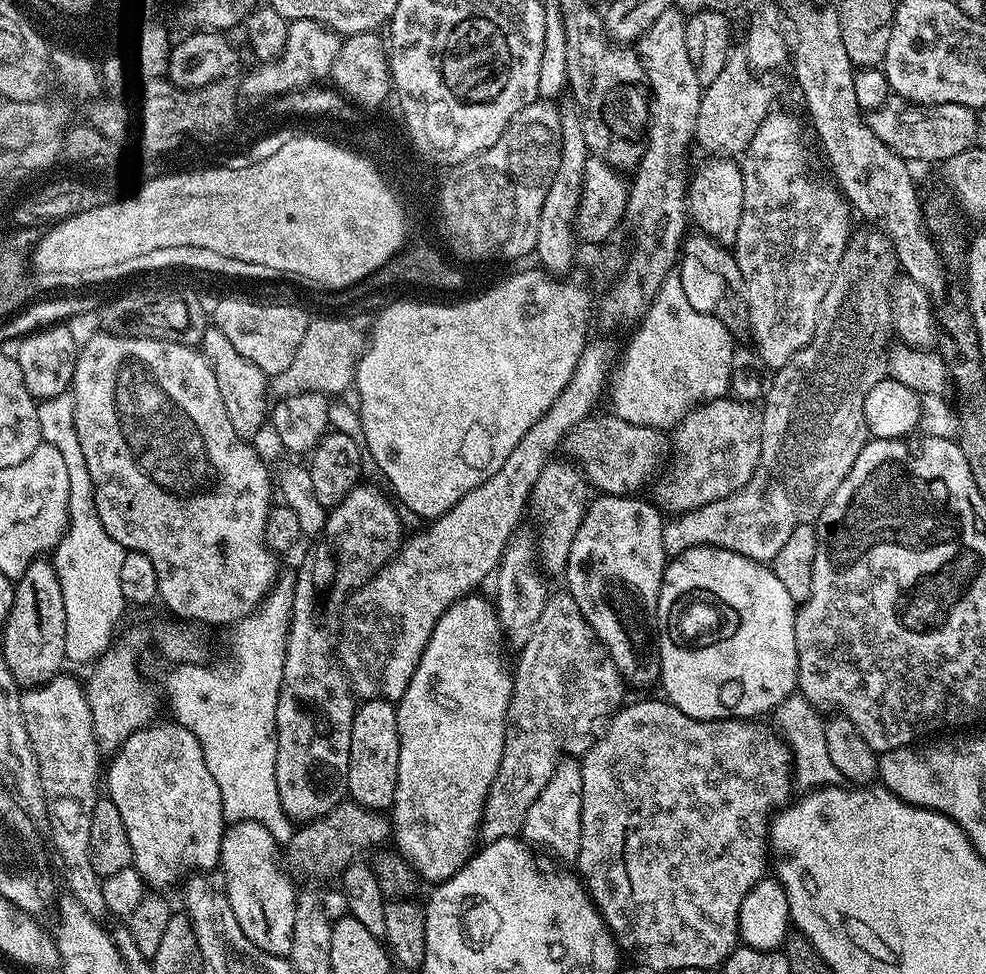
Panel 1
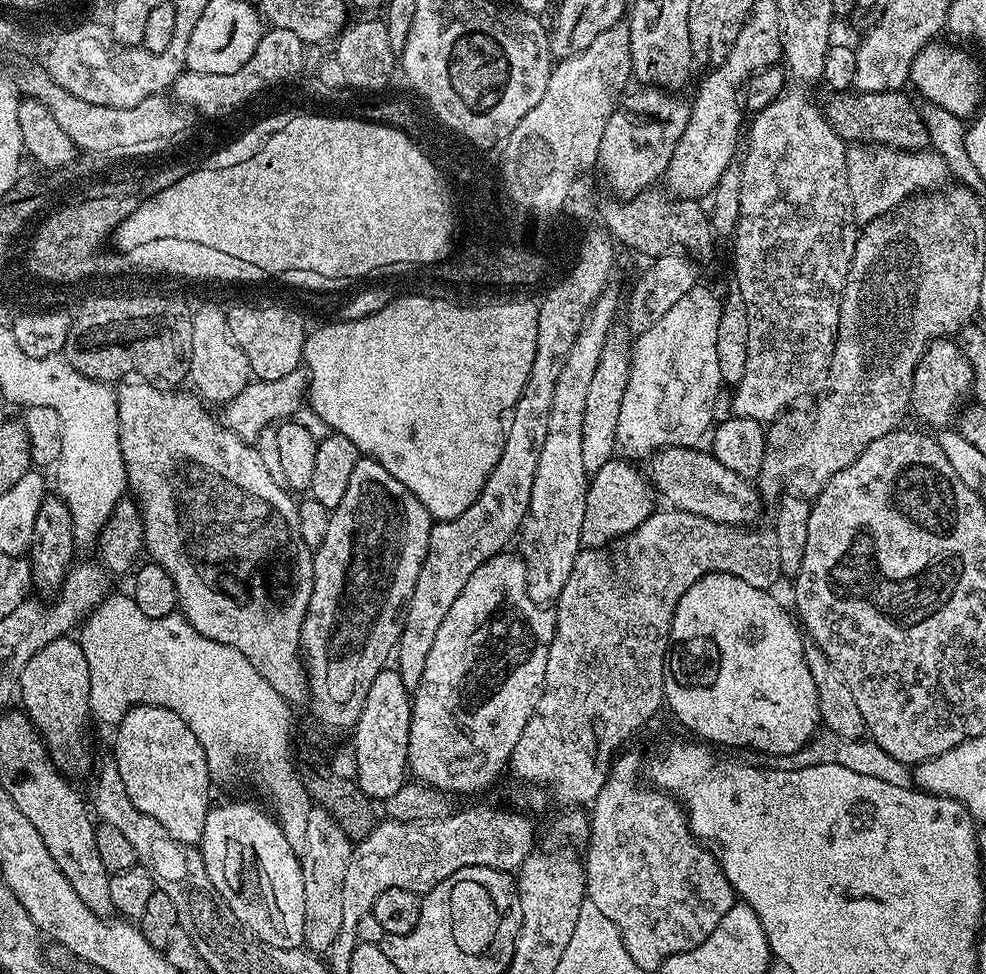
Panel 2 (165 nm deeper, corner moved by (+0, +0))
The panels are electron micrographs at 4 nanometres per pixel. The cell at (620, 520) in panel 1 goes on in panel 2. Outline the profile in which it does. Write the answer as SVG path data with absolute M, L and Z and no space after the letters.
M613 458L606 462L597 472L591 473L586 494L586 515L582 518L581 545L588 550L600 550L611 540L619 541L635 531L646 518L652 515L654 489L646 479L645 473L640 472L632 464Z

